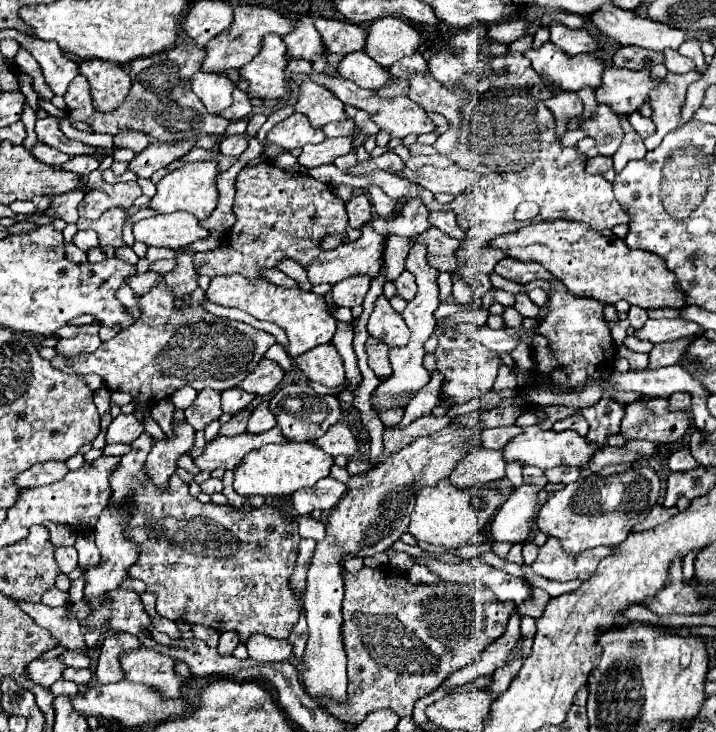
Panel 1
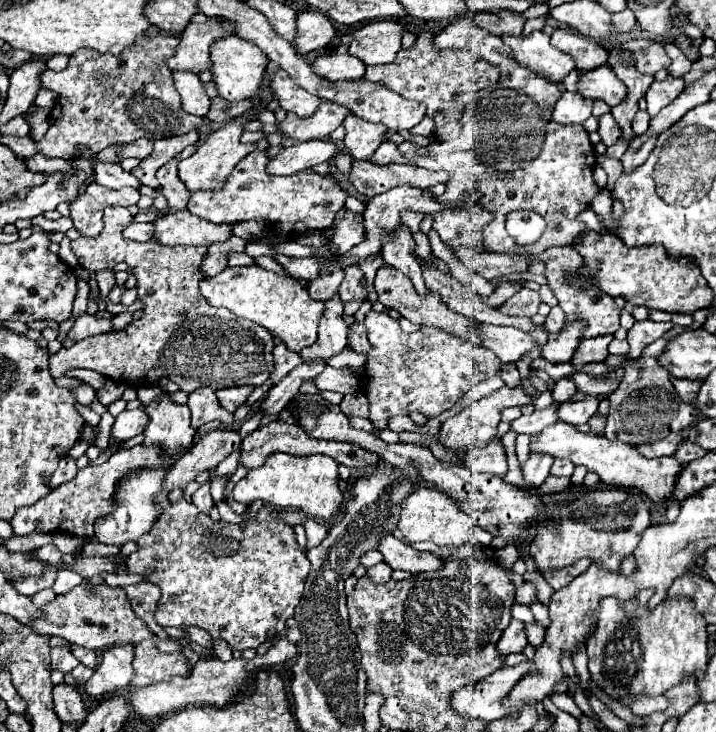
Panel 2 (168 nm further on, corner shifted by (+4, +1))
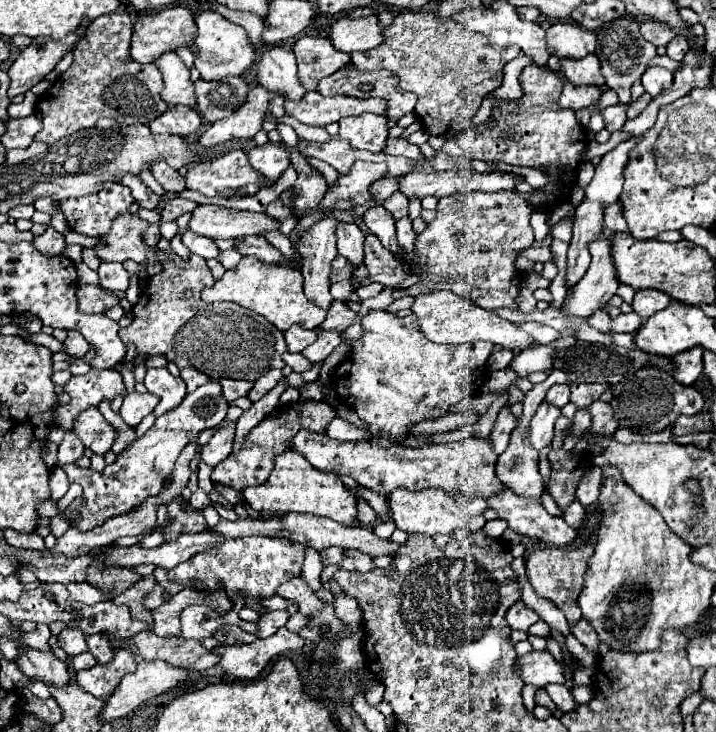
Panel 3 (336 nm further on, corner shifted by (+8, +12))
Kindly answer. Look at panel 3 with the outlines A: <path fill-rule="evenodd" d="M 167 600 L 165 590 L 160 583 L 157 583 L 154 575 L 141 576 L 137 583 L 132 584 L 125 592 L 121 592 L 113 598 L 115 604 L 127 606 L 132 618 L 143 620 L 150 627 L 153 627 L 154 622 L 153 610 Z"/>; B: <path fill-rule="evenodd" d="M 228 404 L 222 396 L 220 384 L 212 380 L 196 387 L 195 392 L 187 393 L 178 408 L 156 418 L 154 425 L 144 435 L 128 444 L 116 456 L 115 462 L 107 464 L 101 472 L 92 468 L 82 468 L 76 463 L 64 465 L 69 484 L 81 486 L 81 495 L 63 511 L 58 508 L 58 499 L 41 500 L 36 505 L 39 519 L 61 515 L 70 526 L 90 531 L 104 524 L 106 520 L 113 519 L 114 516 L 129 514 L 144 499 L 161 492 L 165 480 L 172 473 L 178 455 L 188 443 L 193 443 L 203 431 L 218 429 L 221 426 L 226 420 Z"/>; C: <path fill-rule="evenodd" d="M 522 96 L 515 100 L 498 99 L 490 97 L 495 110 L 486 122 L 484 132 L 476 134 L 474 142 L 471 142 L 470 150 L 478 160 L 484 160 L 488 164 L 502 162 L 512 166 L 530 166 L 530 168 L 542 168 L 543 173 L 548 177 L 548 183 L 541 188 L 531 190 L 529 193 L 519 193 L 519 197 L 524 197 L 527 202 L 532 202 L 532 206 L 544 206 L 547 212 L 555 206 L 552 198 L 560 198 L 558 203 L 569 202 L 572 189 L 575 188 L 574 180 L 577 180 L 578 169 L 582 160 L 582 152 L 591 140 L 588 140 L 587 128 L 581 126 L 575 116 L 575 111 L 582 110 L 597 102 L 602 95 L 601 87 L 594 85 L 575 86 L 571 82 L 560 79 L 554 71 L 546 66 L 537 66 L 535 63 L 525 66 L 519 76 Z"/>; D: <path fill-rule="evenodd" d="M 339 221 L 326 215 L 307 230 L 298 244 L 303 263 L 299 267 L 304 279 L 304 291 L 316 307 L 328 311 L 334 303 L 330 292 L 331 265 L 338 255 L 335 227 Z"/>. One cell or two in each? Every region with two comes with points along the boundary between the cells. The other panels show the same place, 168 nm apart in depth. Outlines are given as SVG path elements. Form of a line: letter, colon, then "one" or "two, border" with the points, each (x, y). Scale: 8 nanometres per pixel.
A: two, border (156, 582), (143, 600), (143, 603), (152, 610)
B: one
C: two, border (564, 81), (556, 103), (560, 107), (569, 108), (574, 111)
D: one

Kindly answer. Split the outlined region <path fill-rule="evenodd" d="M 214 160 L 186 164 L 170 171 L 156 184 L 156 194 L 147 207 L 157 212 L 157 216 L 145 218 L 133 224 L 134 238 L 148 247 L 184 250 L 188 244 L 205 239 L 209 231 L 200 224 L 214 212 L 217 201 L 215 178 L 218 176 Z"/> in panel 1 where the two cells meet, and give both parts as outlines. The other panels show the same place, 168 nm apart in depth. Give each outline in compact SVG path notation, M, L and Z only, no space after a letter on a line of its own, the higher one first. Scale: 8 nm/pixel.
M214 160L194 162L170 171L156 184L157 192L147 207L161 215L184 211L195 216L198 221L206 220L218 205L218 193L215 185L218 173L217 163Z
M184 211L157 214L133 224L134 238L148 247L184 250L188 244L205 239L209 231L195 216Z

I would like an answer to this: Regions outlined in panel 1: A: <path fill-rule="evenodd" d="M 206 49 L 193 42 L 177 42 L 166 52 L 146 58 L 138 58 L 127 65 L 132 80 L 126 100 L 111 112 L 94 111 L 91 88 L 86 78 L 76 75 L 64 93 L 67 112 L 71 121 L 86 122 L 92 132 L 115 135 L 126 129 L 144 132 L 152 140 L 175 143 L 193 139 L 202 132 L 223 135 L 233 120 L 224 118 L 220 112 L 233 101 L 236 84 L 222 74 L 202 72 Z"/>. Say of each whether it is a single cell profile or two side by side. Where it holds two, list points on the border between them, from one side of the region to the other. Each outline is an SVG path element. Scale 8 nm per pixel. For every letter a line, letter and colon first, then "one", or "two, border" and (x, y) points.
A: two, border (201, 71), (198, 71), (192, 77), (191, 90), (208, 111), (218, 114)

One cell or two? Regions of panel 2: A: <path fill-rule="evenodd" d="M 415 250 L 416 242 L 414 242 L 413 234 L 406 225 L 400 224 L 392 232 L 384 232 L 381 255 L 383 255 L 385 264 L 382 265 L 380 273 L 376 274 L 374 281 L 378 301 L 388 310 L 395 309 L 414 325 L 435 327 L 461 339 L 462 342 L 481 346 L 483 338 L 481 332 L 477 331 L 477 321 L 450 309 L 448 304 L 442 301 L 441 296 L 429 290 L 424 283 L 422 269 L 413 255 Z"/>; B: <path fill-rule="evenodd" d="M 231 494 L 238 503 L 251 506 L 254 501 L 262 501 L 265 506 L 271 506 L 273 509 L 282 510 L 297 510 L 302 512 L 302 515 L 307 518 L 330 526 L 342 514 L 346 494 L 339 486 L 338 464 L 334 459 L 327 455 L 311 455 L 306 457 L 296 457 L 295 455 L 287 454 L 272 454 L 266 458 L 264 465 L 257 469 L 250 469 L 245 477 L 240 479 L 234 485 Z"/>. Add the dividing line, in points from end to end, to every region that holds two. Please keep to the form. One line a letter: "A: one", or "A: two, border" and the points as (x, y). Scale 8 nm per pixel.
A: two, border (384, 264), (390, 264), (400, 270), (411, 281), (417, 292), (427, 293), (429, 290)
B: one

